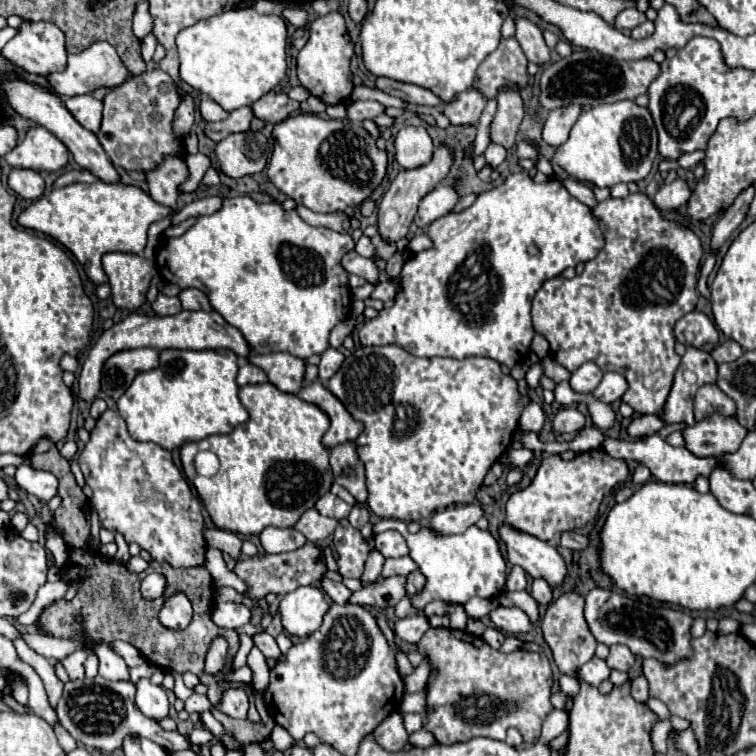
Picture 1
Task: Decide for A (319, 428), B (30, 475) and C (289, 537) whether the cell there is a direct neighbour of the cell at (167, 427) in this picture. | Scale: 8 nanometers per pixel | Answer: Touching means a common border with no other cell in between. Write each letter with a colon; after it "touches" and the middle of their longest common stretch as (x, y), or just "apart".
A: touches (229, 431)
B: apart
C: apart

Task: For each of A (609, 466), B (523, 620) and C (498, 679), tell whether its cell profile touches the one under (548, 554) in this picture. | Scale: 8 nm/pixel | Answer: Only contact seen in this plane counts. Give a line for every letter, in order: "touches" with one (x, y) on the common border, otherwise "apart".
A: touches (527, 533)
B: apart
C: apart

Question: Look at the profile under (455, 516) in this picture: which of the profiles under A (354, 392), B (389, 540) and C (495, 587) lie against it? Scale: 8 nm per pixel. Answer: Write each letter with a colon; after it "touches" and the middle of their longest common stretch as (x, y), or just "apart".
A: touches (458, 504)
B: apart
C: touches (447, 535)

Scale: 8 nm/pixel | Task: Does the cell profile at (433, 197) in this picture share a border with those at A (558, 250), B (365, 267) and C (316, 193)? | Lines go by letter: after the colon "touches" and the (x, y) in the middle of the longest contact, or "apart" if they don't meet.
A: touches (437, 219)
B: apart
C: apart

